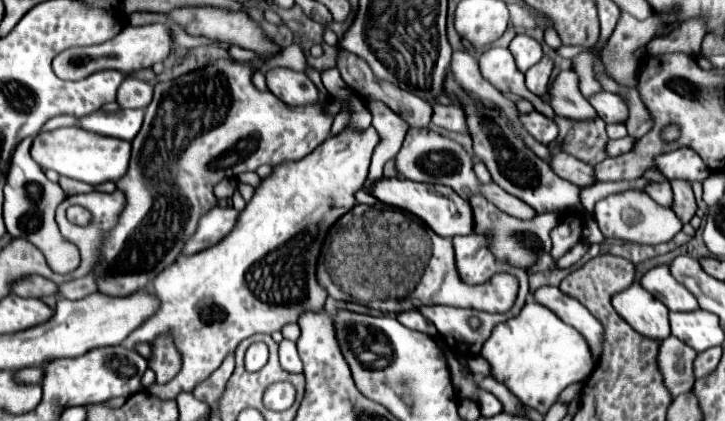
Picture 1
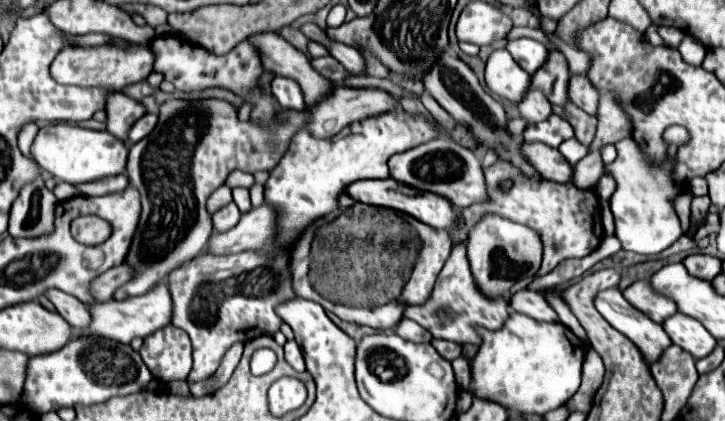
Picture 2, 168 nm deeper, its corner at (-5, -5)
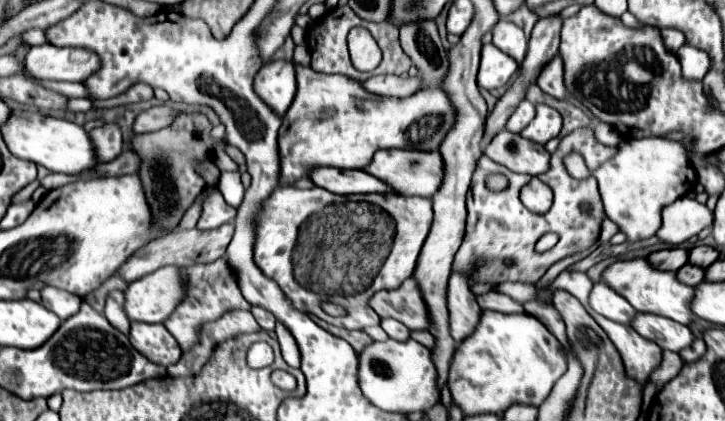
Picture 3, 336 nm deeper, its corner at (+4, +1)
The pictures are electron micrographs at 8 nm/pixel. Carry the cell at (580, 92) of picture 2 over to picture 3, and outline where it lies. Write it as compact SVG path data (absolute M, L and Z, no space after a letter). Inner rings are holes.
M553 56L543 66L543 70L537 78L537 86L553 98L561 98L561 100L567 98L567 90L563 86L563 60L561 60L561 56Z

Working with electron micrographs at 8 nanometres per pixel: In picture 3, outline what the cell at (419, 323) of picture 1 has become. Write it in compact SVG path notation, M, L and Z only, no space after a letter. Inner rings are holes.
M387 318L387 320L381 320L381 328L387 332L389 338L393 340L399 340L399 342L405 342L409 340L409 328L403 326L401 322L393 320L393 318Z

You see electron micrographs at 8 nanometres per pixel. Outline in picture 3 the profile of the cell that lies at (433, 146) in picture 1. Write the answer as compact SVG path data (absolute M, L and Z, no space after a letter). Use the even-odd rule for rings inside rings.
M379 150L373 154L367 168L363 168L367 174L373 174L401 196L425 196L431 198L435 190L439 190L443 180L443 160L439 152L427 154L419 150Z

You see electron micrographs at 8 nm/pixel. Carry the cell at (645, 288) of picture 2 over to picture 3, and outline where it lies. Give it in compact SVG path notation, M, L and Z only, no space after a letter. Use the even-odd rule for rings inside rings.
M603 282L593 284L591 292L589 292L589 308L587 312L593 314L601 314L613 322L621 322L621 324L629 324L631 318L637 314L637 310L633 310L629 306L629 302L625 302L619 294L615 294L609 286L603 286Z

